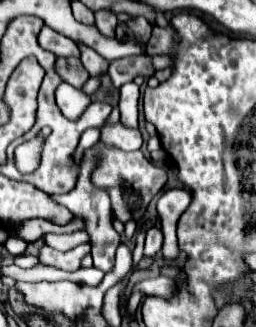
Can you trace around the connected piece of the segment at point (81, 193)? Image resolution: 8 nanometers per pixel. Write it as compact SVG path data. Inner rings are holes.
M92 148L84 152L84 160L80 164L80 176L78 182L74 186L72 192L68 194L60 194L60 196L52 196L56 202L64 204L70 212L74 214L84 214L84 222L88 222L88 236L90 236L90 246L92 246L92 258L94 258L94 266L108 272L114 266L114 252L122 242L122 236L112 228L112 210L110 210L110 202L108 202L108 194L100 194L100 190L96 190L92 186L92 182L88 182L88 170L92 170Z

